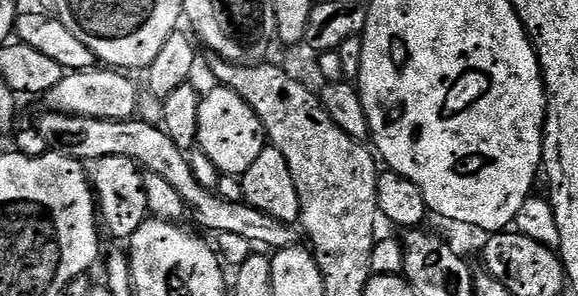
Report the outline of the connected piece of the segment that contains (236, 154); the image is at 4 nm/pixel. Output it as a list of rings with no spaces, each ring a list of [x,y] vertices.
[[[214,87],[214,90],[203,96],[200,103],[200,127],[198,128],[197,148],[215,165],[222,175],[241,175],[256,163],[256,155],[267,148],[268,138],[260,119],[236,91]]]

